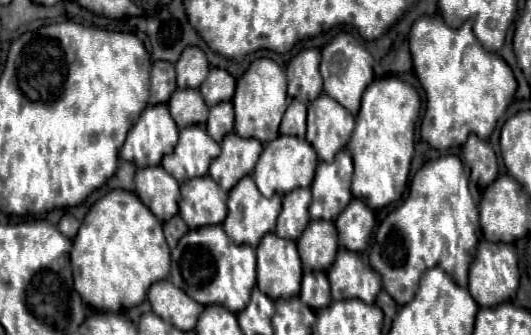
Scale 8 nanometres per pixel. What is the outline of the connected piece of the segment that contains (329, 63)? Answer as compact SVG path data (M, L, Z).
M338 34L322 50L320 72L322 72L322 78L324 78L324 92L330 98L338 100L346 110L350 110L352 114L356 114L358 108L360 108L360 98L362 98L364 88L374 80L372 56L368 54L368 50L364 46L360 46L358 40L352 34Z

